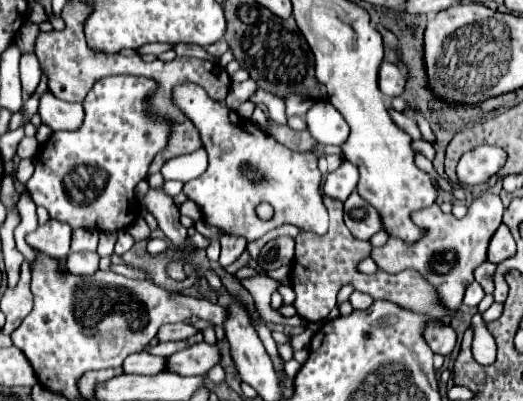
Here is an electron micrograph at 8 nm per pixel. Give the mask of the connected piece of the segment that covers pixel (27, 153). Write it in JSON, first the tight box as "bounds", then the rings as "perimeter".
{"bounds":[16,136,39,159],"perimeter":[[[25,136],[18,144],[16,153],[21,159],[33,158],[38,149],[39,143],[36,137]]]}

